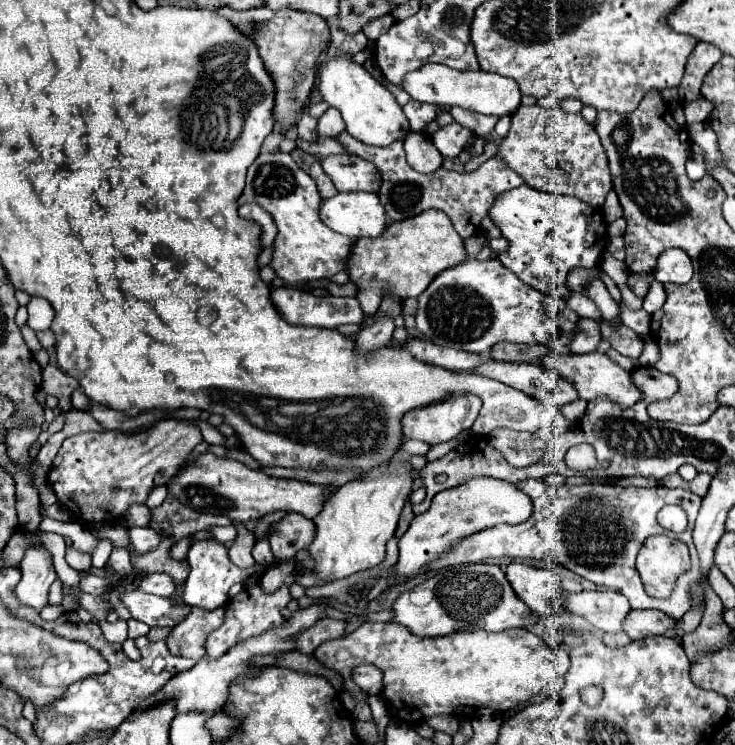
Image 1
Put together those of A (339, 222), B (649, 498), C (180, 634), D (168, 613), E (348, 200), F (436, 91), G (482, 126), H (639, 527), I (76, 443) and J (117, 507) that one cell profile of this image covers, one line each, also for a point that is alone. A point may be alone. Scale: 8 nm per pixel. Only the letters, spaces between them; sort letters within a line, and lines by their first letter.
A E
B H
C
D
F
G
I J

